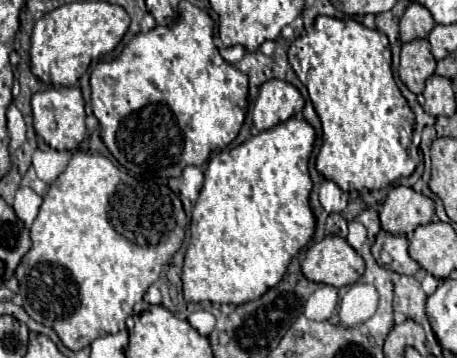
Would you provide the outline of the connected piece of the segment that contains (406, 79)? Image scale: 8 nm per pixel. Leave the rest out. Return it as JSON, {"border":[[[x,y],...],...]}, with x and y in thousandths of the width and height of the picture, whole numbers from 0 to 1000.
{"border":[[[910,109],[880,126],[875,154],[875,226],[902,254],[923,260],[932,221],[950,204],[954,165],[941,148],[941,120],[932,109]]]}

